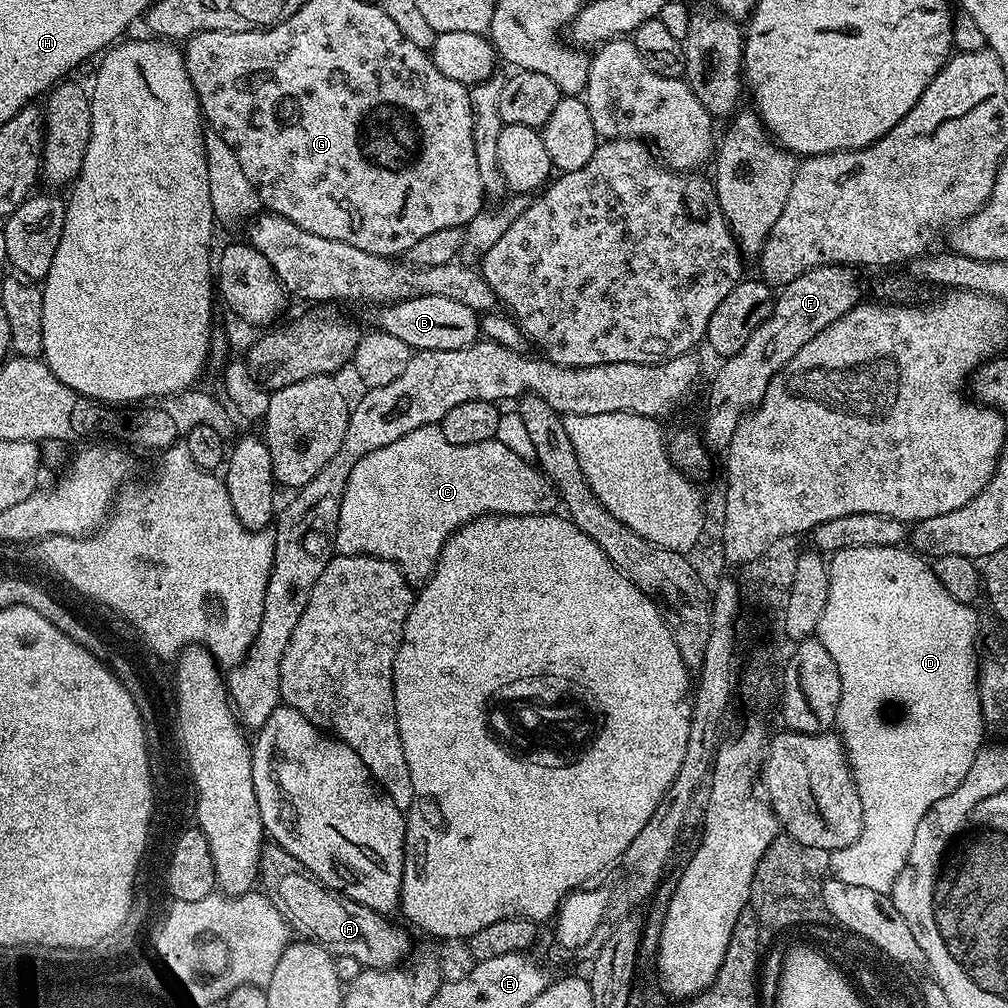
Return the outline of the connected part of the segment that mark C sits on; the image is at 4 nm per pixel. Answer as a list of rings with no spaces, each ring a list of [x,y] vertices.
[[[435,424],[422,426],[418,430],[410,430],[410,434],[398,438],[398,442],[390,442],[390,446],[382,446],[382,450],[374,450],[370,454],[366,454],[356,463],[354,470],[350,470],[346,490],[342,494],[342,506],[338,510],[334,548],[341,556],[377,556],[383,560],[388,560],[392,564],[398,565],[409,584],[420,586],[432,576],[438,558],[444,549],[444,544],[458,528],[462,527],[463,524],[469,524],[478,516],[508,516],[508,510],[504,510],[504,508],[510,508],[510,506],[500,506],[500,490],[498,488],[484,488],[484,472],[476,472],[476,466],[468,464],[466,446],[451,445],[440,427]]]

